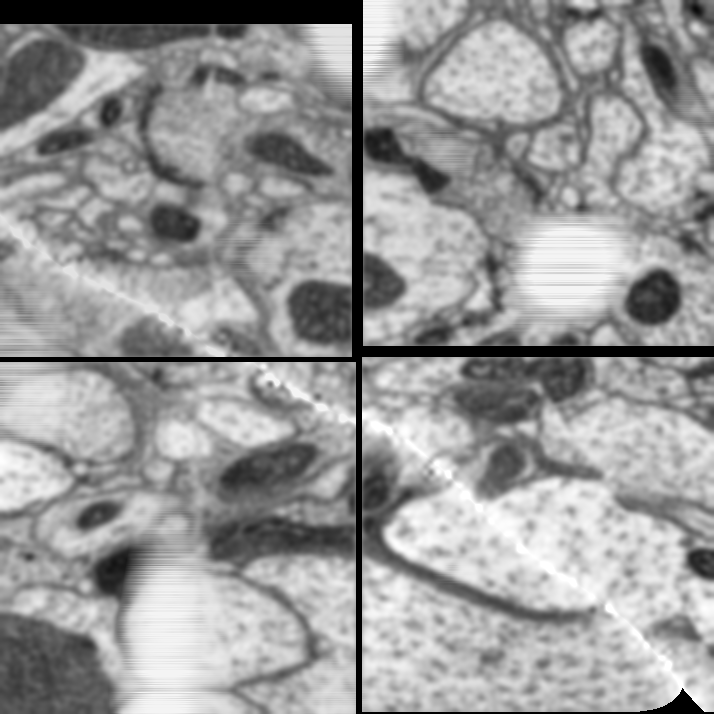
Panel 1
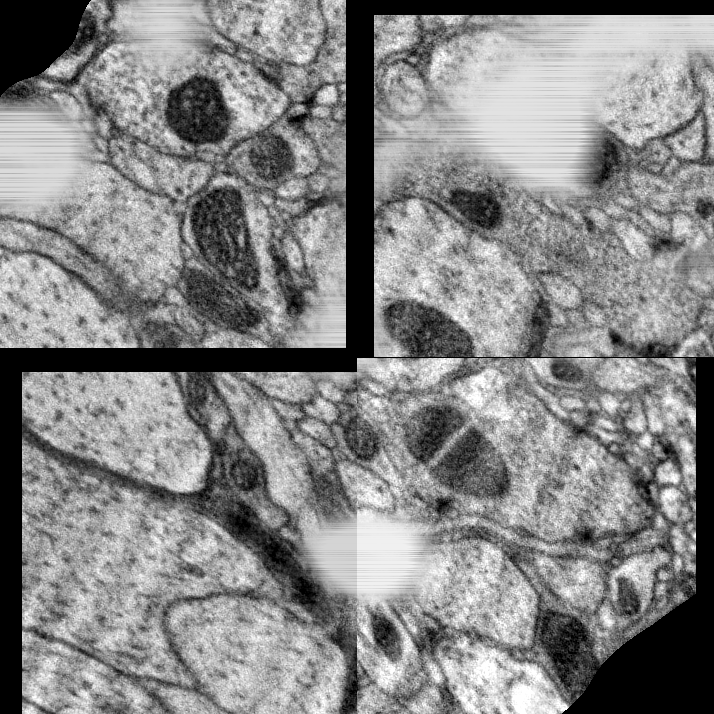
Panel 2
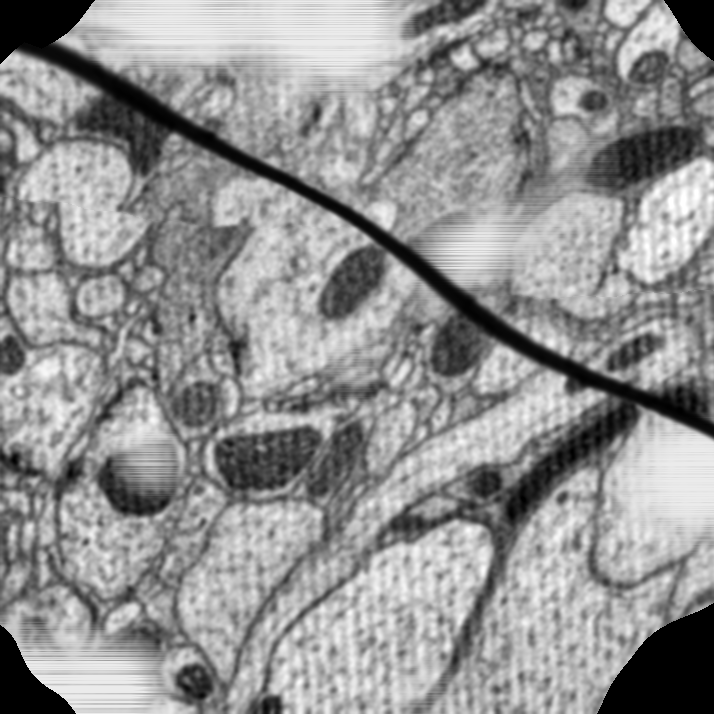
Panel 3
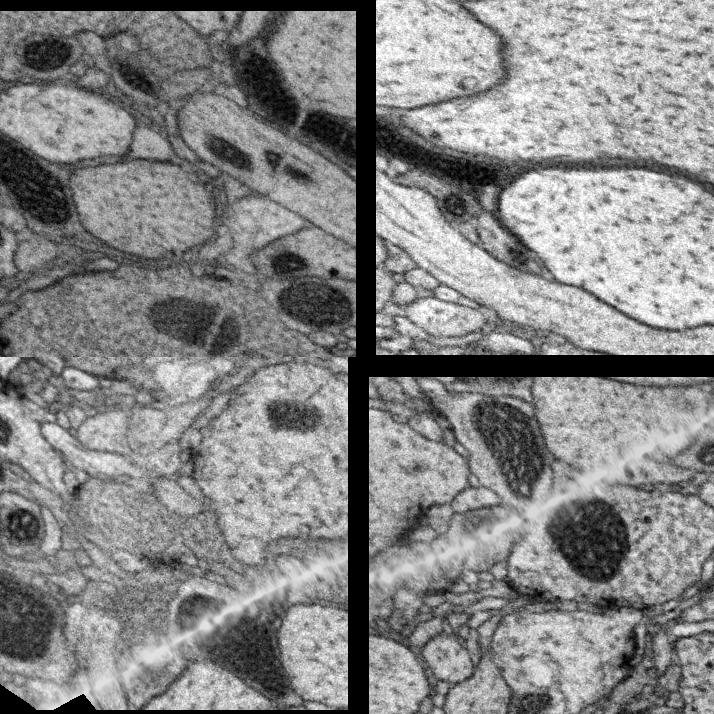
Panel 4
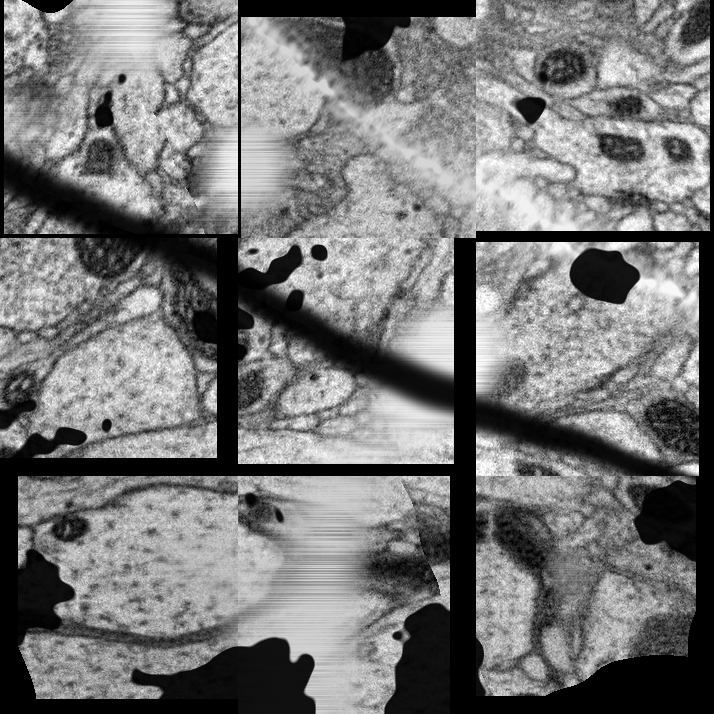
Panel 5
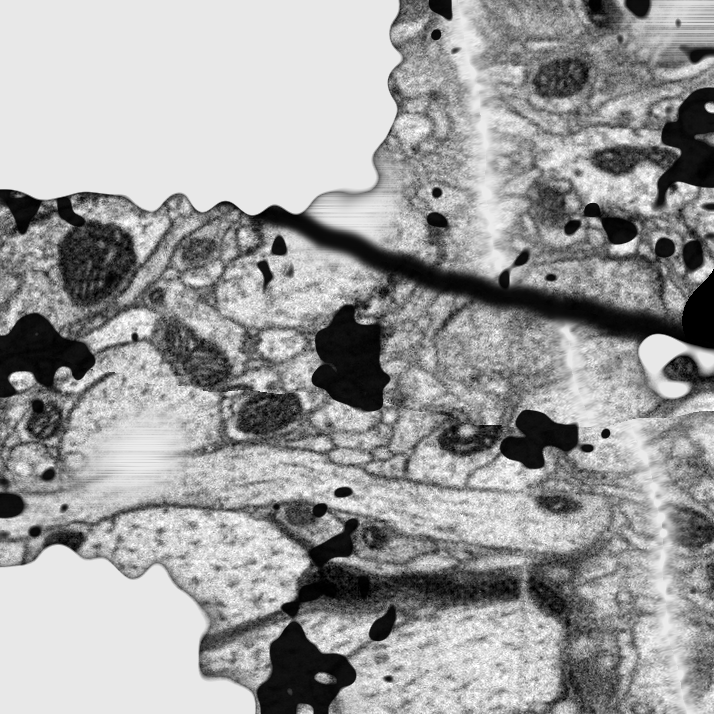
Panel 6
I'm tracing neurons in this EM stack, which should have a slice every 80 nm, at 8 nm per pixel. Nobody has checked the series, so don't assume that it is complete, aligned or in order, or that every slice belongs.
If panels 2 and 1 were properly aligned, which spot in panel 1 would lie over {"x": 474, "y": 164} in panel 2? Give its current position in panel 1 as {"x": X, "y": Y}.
{"x": 449, "y": 148}

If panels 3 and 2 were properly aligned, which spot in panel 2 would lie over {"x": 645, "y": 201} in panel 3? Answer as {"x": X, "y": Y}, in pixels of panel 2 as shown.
{"x": 528, "y": 665}

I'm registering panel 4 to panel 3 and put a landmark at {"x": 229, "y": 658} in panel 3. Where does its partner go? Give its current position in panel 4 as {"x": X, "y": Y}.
{"x": 699, "y": 395}

